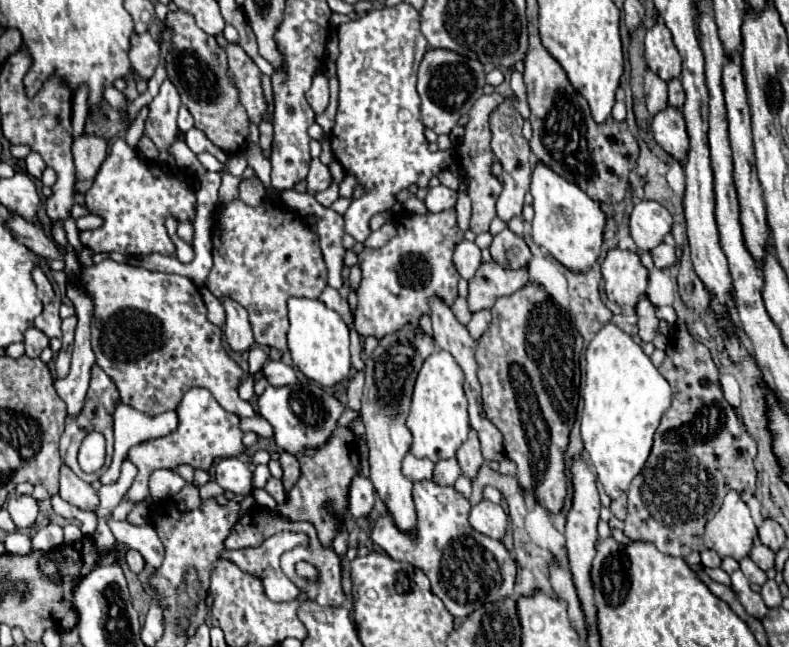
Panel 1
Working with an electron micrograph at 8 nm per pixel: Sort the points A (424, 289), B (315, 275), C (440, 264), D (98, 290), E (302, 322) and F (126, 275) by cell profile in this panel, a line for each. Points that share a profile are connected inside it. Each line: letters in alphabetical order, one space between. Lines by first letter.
A C
B
D F
E

